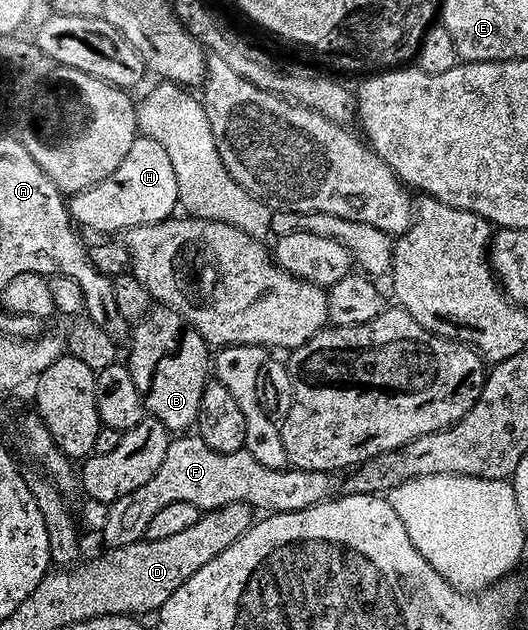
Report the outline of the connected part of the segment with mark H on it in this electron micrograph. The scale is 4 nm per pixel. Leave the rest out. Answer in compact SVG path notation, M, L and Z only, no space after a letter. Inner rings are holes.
M138 137L132 144L132 152L108 180L96 184L83 194L75 194L69 199L68 209L71 219L83 231L95 230L98 236L114 236L117 230L129 232L138 226L155 226L169 222L179 209L180 199L176 184L176 168L168 160L168 152L156 140Z

